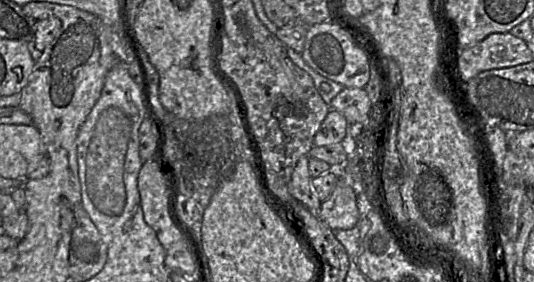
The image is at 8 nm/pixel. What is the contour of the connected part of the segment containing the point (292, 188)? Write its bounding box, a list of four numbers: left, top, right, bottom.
[288,156,322,217]

